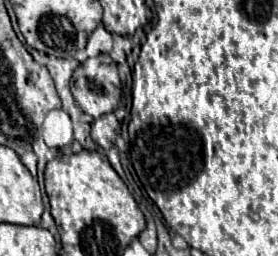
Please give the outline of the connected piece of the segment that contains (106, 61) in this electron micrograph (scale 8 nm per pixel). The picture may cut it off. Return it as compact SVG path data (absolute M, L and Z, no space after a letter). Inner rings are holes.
M110 55L86 59L74 71L70 91L78 107L94 119L112 113L118 107L122 93L116 61Z

